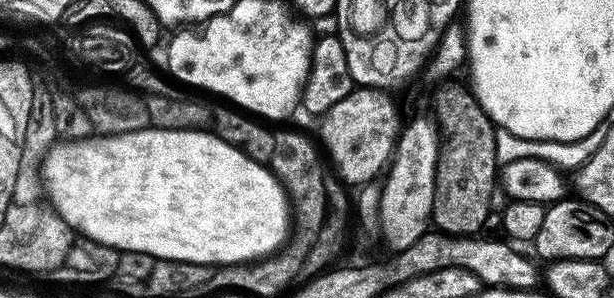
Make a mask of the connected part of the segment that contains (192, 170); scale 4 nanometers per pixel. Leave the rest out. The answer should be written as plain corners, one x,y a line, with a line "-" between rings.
148,127
128,133
105,133
63,140
64,142
61,140
63,139
56,140
41,160
43,185
47,188
46,200
58,213
61,221
76,234
84,233
81,235
86,240
105,244
122,252
141,251
161,261
184,261
212,267
246,266
248,263
255,263
280,252
279,244
287,237
287,215
289,219
289,200
286,190
264,162
249,159
249,155
225,143
215,132

